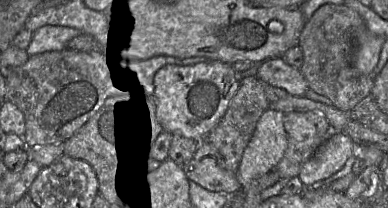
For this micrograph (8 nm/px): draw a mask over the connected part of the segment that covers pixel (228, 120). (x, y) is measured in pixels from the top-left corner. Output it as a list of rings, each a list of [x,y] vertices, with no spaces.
[[[255,76],[242,78],[239,89],[231,99],[225,114],[204,138],[217,150],[218,164],[225,170],[237,171],[243,152],[253,135],[257,122],[269,107],[263,87],[264,83]]]

